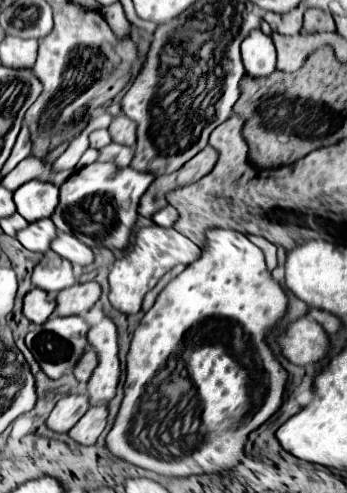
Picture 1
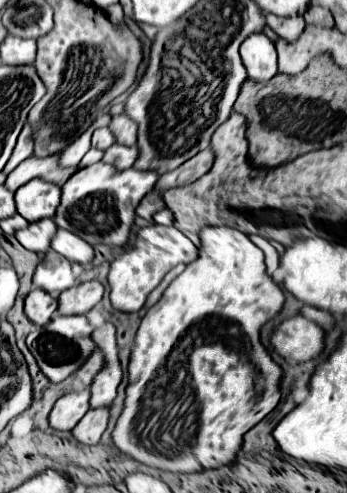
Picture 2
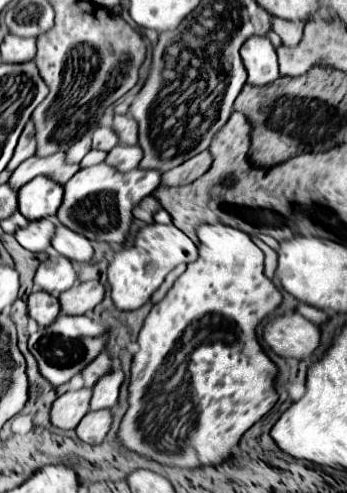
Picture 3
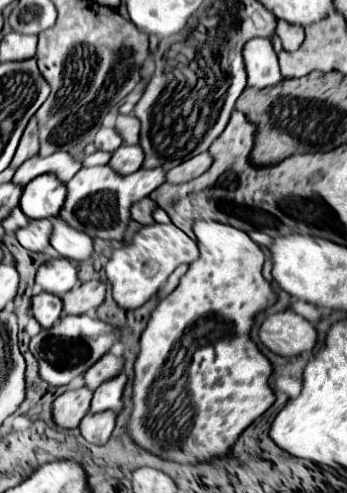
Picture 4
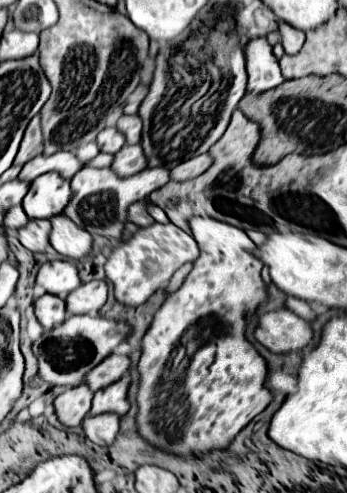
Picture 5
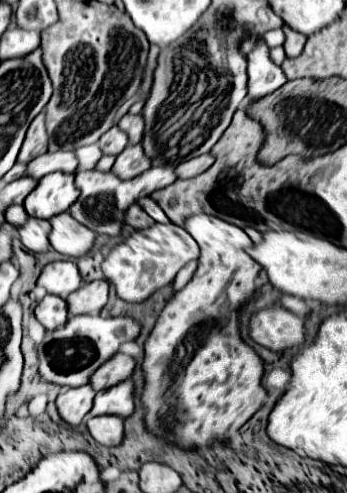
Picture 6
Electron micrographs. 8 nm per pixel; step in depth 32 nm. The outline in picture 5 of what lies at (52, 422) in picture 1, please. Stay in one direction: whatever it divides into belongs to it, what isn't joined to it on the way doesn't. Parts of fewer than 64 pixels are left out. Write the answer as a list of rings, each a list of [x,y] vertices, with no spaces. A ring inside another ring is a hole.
[[[86,384],[76,386],[76,388],[68,388],[66,392],[62,392],[54,400],[58,420],[68,428],[80,426],[82,420],[86,418],[86,414],[90,412],[92,398],[94,398],[94,392]]]

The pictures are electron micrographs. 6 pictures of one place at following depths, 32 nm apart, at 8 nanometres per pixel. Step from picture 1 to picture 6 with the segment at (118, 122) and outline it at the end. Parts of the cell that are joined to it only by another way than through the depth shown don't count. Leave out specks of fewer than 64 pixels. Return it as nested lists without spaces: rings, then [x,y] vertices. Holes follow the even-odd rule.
[[[126,114],[120,122],[118,122],[120,130],[124,130],[130,138],[130,144],[140,144],[142,136],[144,136],[144,118],[142,116],[132,116]]]

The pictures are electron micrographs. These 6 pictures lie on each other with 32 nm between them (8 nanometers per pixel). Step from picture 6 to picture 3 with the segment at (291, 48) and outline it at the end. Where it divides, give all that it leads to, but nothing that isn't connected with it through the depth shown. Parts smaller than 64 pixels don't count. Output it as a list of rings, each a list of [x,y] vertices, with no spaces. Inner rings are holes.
[[[272,18],[272,30],[282,38],[284,46],[296,48],[296,44],[300,44],[300,40],[302,40],[304,24],[302,22],[282,20],[282,18]]]

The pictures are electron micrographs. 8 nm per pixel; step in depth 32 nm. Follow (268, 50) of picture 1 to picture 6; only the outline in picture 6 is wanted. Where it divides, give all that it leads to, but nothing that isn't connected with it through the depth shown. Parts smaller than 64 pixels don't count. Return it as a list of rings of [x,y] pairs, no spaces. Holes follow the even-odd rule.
[[[264,40],[248,56],[248,102],[262,100],[264,96],[276,92],[288,82],[282,68],[272,64],[268,58],[268,46]]]

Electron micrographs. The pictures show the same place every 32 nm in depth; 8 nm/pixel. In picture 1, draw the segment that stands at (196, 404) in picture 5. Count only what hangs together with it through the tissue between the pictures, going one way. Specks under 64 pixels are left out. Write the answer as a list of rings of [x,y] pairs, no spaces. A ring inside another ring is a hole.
[[[210,228],[206,232],[206,242],[202,248],[202,254],[196,262],[188,264],[186,270],[174,278],[158,296],[156,304],[144,314],[140,320],[140,326],[134,332],[132,346],[128,352],[126,360],[126,386],[124,386],[124,400],[118,412],[118,418],[106,438],[108,450],[116,456],[122,458],[134,466],[164,474],[164,476],[192,476],[192,474],[206,474],[206,472],[220,472],[224,468],[234,468],[242,462],[244,458],[244,444],[246,436],[256,430],[260,424],[272,416],[280,404],[282,404],[282,394],[284,394],[284,382],[286,382],[286,370],[280,366],[280,362],[274,358],[270,348],[264,342],[264,334],[270,326],[276,324],[276,320],[286,312],[288,298],[280,284],[270,276],[264,264],[264,254],[258,246],[254,246],[244,234],[238,230],[228,230],[228,228]]]

